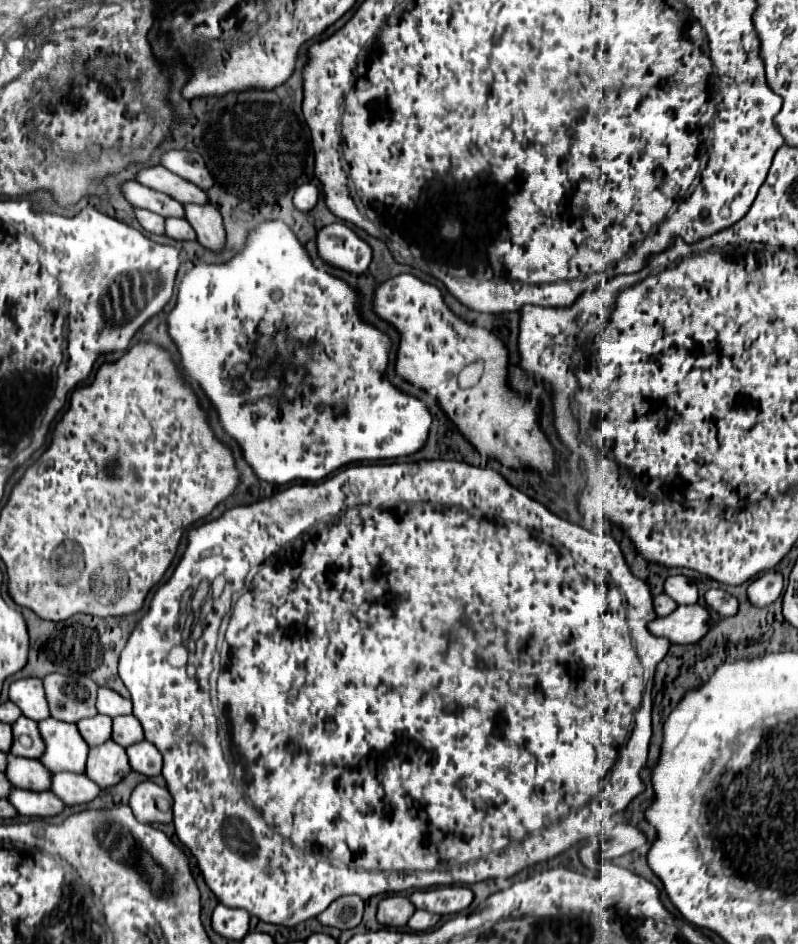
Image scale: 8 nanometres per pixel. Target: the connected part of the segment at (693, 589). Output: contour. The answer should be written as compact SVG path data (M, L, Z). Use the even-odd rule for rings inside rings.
M674 575L668 577L664 583L664 593L668 593L676 603L696 603L698 601L698 587L692 579L684 577L684 575Z

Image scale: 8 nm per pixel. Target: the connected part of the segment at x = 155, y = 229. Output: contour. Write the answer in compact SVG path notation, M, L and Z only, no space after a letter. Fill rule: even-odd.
M136 209L136 219L140 221L140 225L146 231L156 233L156 235L164 235L164 217L160 217L152 211L146 211L146 209Z

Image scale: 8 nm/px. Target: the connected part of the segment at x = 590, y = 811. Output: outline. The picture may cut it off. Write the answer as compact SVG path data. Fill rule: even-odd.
M442 459L356 465L322 483L292 485L256 503L232 507L218 519L192 529L188 539L190 545L172 577L156 591L148 613L132 631L120 655L118 671L132 695L134 715L144 727L146 739L164 757L162 775L174 797L176 835L198 859L206 885L214 891L220 903L246 909L264 923L296 927L302 921L318 917L342 895L360 895L366 901L380 893L400 893L456 883L472 885L496 877L508 879L530 865L564 853L578 841L598 837L596 833L602 833L606 815L610 817L624 811L628 803L644 791L640 769L646 763L652 737L654 673L656 665L666 657L672 645L668 639L648 631L648 623L656 619L650 587L646 581L632 575L620 545L610 535L598 535L556 517L544 505L512 487L500 473ZM262 563L264 565L256 573L250 589L234 605L220 653L220 721L228 725L232 741L232 759L226 761L218 739L218 719L210 701L208 677L212 673L212 651L216 649L216 635L222 620L232 609L232 593L240 591L248 571ZM218 575L226 579L226 587L224 593L214 599L214 621L198 639L198 653L202 655L198 671L194 677L188 677L186 667L176 669L166 661L170 647L178 645L182 637L180 601L186 591L194 593L200 581L212 581Z

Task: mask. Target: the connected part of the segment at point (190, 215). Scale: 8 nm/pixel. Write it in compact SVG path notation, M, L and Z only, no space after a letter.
M184 205L188 223L196 229L198 243L210 251L222 251L226 241L226 231L220 213L214 205Z

